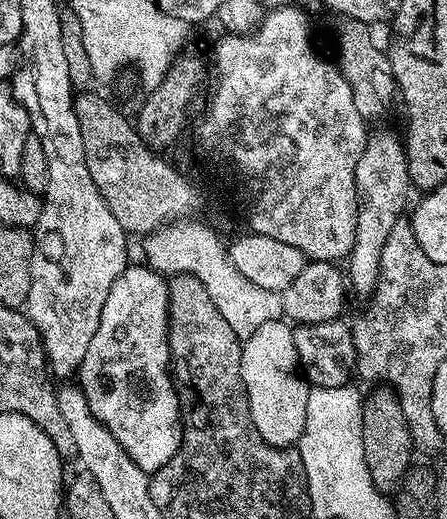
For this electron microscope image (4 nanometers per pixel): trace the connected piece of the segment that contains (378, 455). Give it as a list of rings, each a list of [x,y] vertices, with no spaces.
[[[379,387],[376,393],[366,394],[363,403],[363,442],[365,443],[365,467],[369,467],[369,479],[384,495],[394,494],[398,484],[412,468],[411,449],[413,442],[409,423],[401,412],[399,400],[390,388]]]

